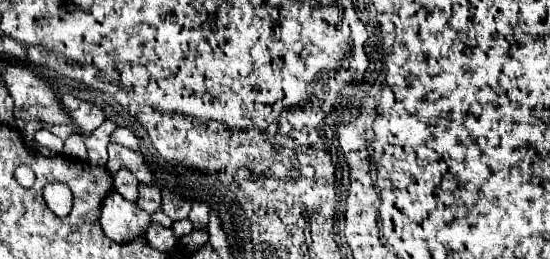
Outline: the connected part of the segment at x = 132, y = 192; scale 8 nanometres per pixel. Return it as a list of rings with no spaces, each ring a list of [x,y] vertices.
[[[120,170],[118,176],[114,176],[114,190],[130,202],[138,200],[138,180],[134,180],[134,176],[126,170]]]

